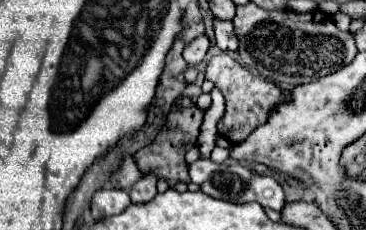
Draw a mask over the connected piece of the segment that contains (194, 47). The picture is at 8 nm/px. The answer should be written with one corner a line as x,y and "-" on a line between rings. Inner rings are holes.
199,35
199,37
195,37
189,45
185,45
185,49
183,49
183,59
185,59
189,65
199,65
199,63
203,61
207,49
209,49
209,39
207,39
207,35

